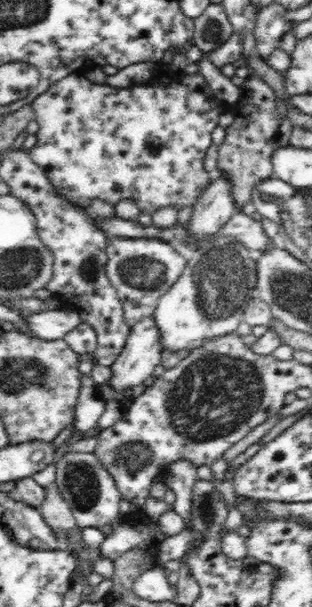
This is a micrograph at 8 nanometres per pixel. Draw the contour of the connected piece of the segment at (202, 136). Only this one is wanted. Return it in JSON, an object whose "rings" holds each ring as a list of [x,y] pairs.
{"rings":[[[184,71],[178,72],[174,74],[169,86],[158,86],[158,82],[151,80],[128,88],[114,88],[106,83],[96,84],[90,82],[82,73],[74,73],[67,75],[60,81],[56,81],[54,85],[50,85],[50,89],[46,93],[40,93],[34,99],[32,106],[35,109],[35,120],[39,125],[39,130],[36,133],[38,137],[37,143],[29,150],[32,161],[44,171],[58,194],[67,197],[72,204],[76,204],[80,208],[87,208],[94,199],[100,199],[100,201],[112,204],[112,206],[116,206],[119,202],[125,200],[134,200],[134,202],[138,202],[136,206],[140,208],[140,212],[146,212],[150,215],[154,214],[158,209],[170,206],[176,206],[178,210],[181,210],[185,207],[196,206],[199,201],[198,197],[213,181],[213,174],[207,173],[206,169],[204,169],[204,159],[212,145],[212,131],[216,129],[216,125],[221,124],[218,121],[220,119],[218,111],[220,111],[223,103],[212,93],[208,82],[201,74],[190,76]]]}

